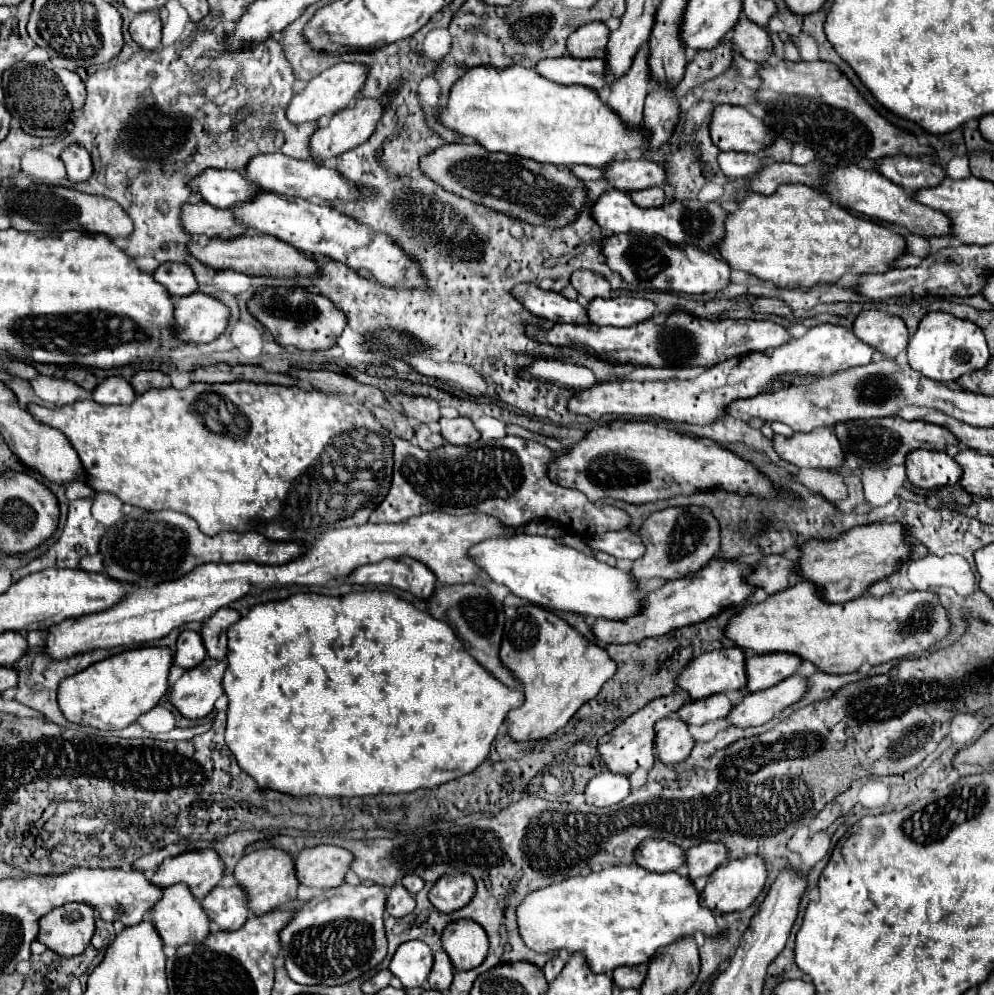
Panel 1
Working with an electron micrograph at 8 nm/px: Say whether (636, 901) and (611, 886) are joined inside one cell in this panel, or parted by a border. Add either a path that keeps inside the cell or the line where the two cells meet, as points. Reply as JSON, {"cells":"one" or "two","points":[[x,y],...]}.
{"cells":"one","points":[[622,899]]}

